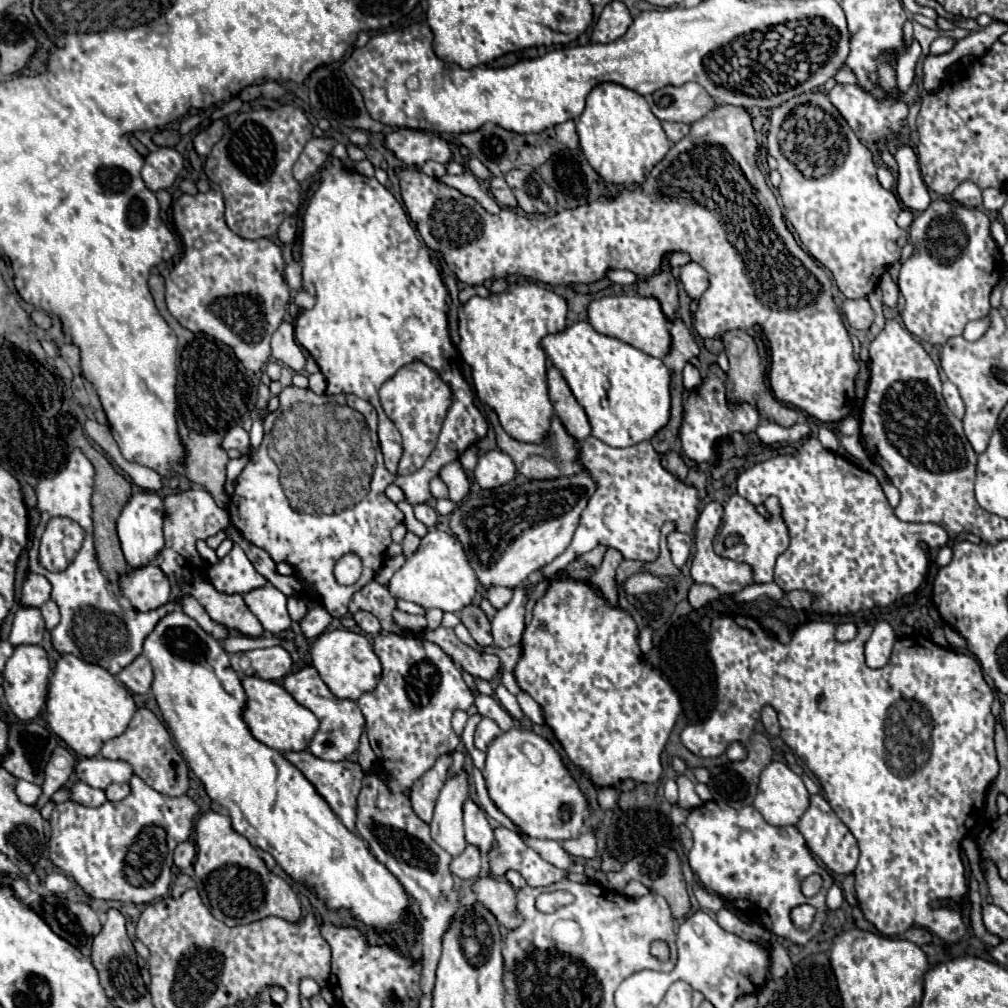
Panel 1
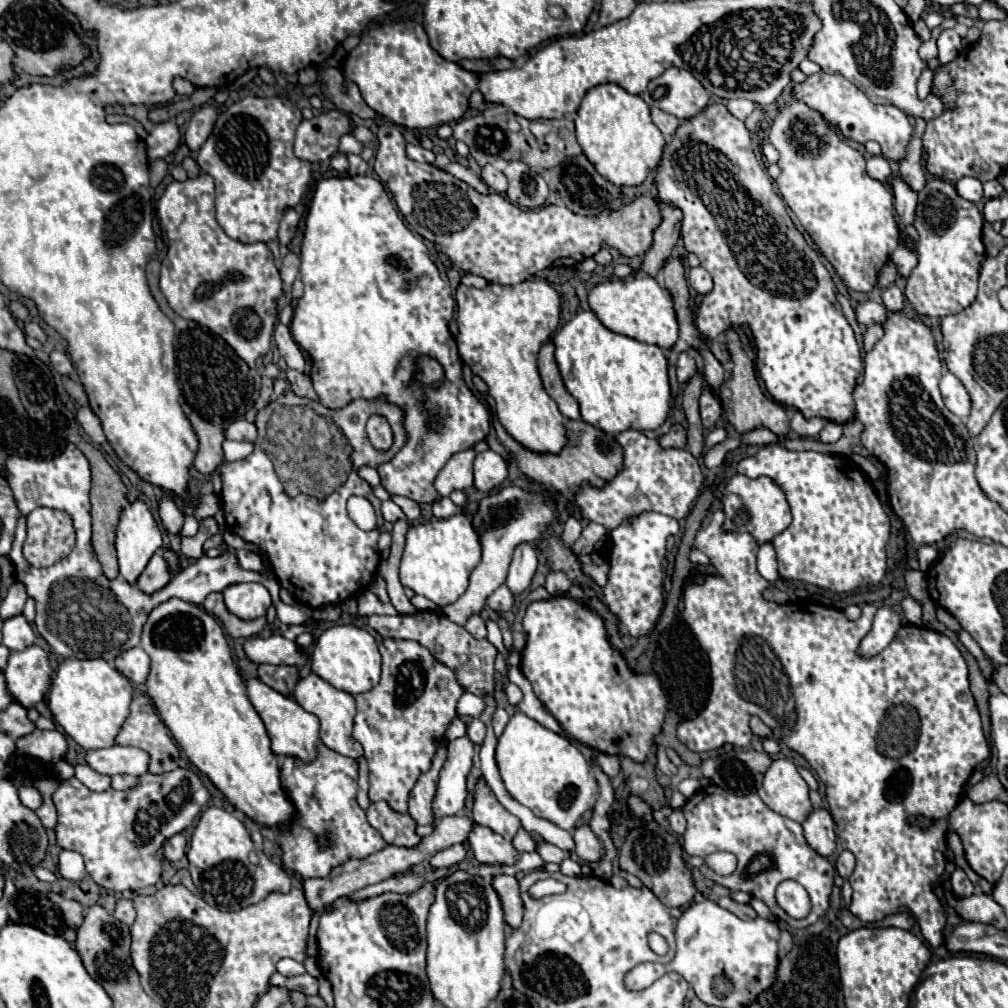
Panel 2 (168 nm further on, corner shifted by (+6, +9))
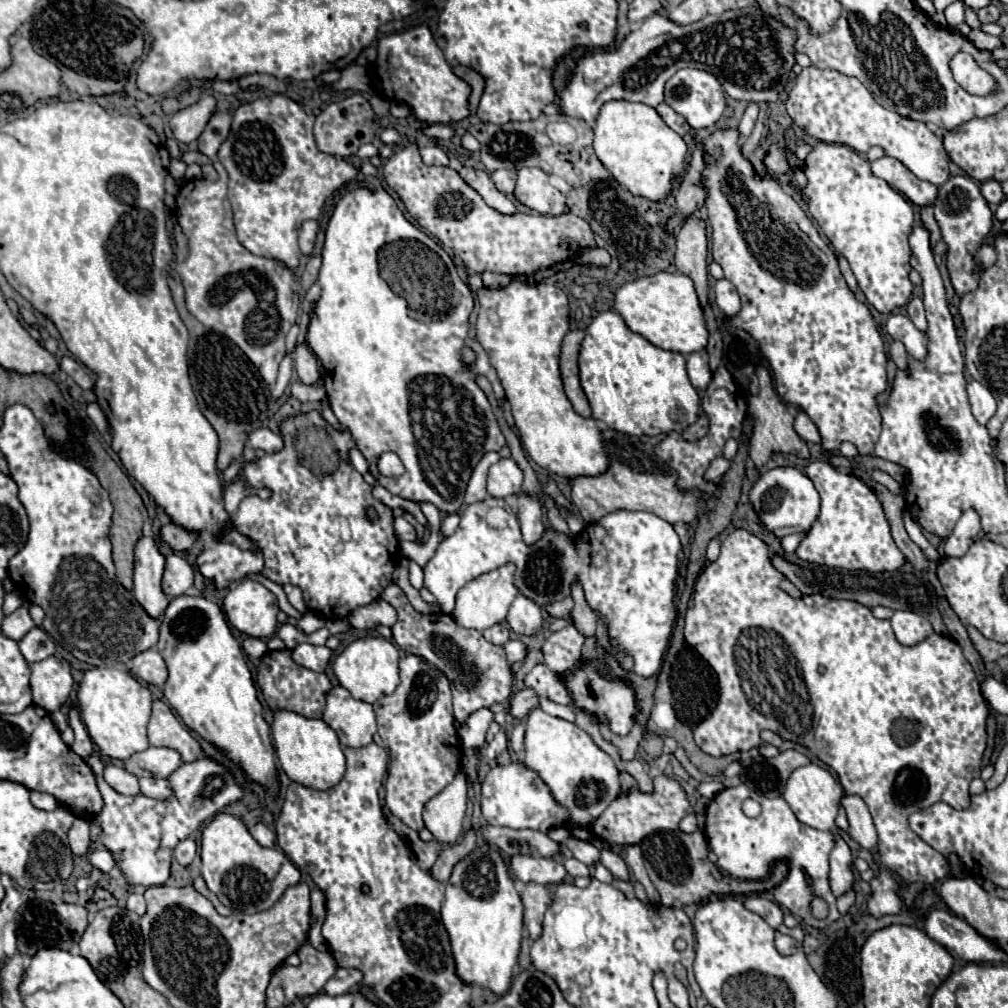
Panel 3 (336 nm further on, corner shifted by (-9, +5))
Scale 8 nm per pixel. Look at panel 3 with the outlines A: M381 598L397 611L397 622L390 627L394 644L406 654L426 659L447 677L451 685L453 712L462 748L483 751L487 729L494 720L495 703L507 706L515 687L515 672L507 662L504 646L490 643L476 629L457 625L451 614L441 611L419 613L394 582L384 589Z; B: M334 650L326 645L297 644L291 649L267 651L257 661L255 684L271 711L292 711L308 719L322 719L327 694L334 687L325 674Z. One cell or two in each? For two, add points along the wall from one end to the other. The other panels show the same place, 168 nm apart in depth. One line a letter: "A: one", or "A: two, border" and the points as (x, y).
A: two, border (493, 709), (491, 707), (477, 708), (457, 725)
B: two, border (292, 650), (292, 658), (297, 663), (306, 668), (324, 672)

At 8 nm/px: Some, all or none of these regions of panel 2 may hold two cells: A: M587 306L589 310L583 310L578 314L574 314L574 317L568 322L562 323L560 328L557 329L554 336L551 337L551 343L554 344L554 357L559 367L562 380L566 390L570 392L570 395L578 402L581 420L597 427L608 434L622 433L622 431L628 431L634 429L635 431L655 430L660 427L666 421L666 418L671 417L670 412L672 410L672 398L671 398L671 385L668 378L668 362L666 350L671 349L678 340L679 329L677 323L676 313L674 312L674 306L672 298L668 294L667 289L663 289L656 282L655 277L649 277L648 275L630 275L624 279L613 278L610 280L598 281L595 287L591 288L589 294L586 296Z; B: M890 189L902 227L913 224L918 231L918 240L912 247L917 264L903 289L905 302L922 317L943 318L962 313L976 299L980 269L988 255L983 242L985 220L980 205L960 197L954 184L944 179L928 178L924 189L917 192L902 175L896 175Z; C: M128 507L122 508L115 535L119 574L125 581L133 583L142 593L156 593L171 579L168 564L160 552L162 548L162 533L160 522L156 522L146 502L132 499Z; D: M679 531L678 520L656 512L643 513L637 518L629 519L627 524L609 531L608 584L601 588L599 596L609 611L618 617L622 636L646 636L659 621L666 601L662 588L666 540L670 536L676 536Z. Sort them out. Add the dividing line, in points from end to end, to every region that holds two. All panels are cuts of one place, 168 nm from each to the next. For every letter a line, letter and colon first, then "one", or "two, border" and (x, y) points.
A: two, border (589, 310), (607, 328), (643, 342), (657, 344), (665, 351)
B: two, border (918, 192), (915, 208), (913, 223)
C: two, border (159, 551), (149, 559), (134, 583)
D: one

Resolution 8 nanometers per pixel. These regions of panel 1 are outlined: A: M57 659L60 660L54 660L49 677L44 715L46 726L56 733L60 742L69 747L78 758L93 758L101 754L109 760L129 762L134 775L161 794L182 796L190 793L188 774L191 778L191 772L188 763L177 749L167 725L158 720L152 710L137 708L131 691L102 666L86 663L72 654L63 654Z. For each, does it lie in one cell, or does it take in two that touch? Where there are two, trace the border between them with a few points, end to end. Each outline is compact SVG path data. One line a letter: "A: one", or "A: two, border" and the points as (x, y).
A: two, border (137, 708), (125, 730), (109, 739), (101, 747), (100, 753)

